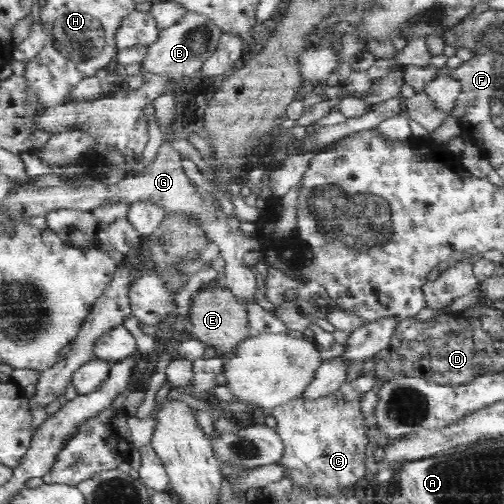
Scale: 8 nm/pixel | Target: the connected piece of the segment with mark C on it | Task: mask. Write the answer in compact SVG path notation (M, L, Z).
M374 370L370 372L370 374L366 374L366 376L359 376L356 380L352 380L352 382L344 382L336 392L331 393L329 396L324 396L323 398L318 398L316 400L308 399L300 396L299 398L294 398L294 400L289 400L286 404L281 404L276 408L273 408L273 414L275 419L277 420L277 426L275 427L278 434L281 436L281 439L285 445L285 454L284 458L280 460L280 463L284 465L284 467L289 468L291 470L285 477L289 478L293 481L293 484L297 484L298 486L303 486L304 488L309 489L309 493L314 496L314 494L338 494L344 491L351 491L353 489L358 489L357 483L364 478L364 472L366 472L366 446L368 446L368 418L364 416L361 407L362 396L366 395L366 392L377 390L379 387L384 386L384 381L382 379L378 379L376 375L374 375Z

